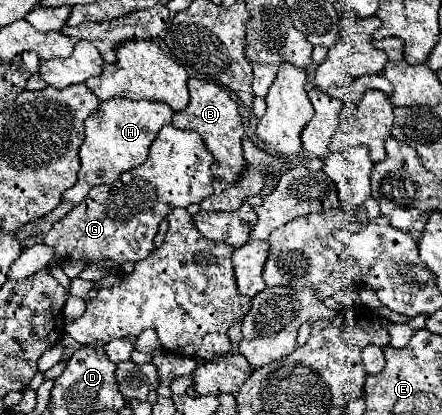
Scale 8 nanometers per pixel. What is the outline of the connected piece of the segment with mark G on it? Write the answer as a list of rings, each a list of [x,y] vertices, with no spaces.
[[[173,125],[163,127],[149,147],[149,157],[143,165],[125,171],[113,185],[97,185],[91,189],[81,205],[51,227],[45,243],[55,247],[57,255],[49,267],[65,259],[85,263],[109,259],[119,265],[143,261],[155,249],[153,239],[159,231],[159,223],[173,209],[201,203],[213,193],[211,163],[213,157],[205,149],[199,133],[183,131]]]

